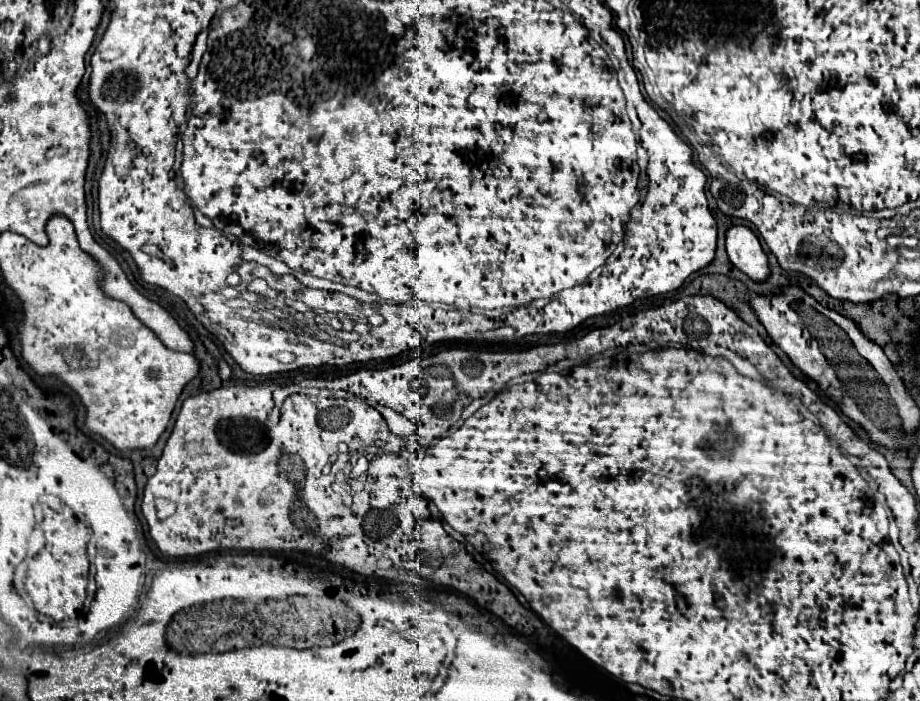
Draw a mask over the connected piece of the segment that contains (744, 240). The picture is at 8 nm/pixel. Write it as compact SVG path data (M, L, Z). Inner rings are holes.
M731 226L725 234L729 260L753 280L765 280L769 276L767 256L757 236L747 226Z

